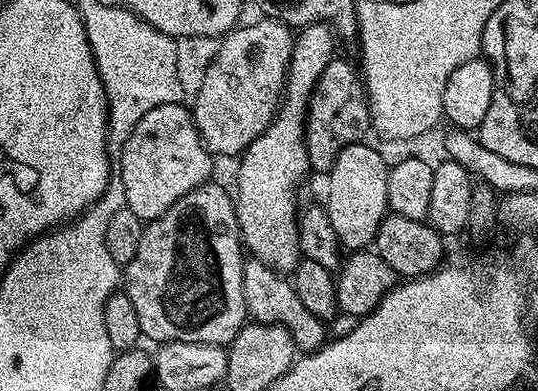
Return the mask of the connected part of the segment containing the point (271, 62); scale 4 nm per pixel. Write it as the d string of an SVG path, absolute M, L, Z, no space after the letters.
M258 20L252 25L240 24L220 40L216 57L193 94L195 126L203 146L216 158L238 158L253 139L267 130L283 100L283 86L287 84L287 68L295 46L293 29L279 21Z

